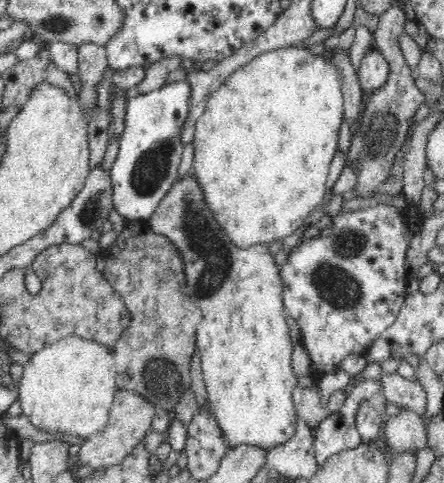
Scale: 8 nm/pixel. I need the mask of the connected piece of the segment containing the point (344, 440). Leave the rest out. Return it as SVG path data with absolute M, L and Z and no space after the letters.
M366 378L354 387L350 403L317 422L313 428L313 447L319 465L334 452L361 444L361 435L356 425L358 415L364 404L377 393L376 381Z

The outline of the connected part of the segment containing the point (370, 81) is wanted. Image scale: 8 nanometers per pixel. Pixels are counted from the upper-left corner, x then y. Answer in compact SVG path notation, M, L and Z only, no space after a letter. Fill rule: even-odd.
M372 48L364 56L359 68L359 84L364 91L373 92L387 83L389 72L388 60Z

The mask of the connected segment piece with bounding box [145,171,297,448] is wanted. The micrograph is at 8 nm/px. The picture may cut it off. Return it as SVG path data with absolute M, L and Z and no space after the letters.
M193 171L174 180L164 199L145 221L153 234L162 235L176 247L180 257L183 286L200 314L196 345L201 354L203 379L229 445L248 441L269 448L286 441L296 425L291 391L297 385L297 376L290 366L294 344L283 301L283 267L278 266L275 254L270 253L268 242L240 248L215 217Z

